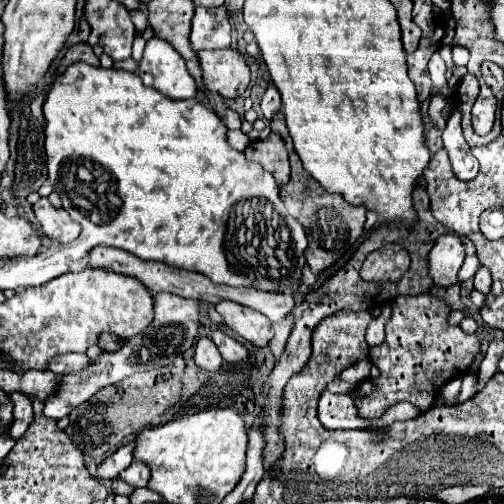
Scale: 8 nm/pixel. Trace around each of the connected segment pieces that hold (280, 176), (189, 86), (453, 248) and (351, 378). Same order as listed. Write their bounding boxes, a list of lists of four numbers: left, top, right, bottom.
[[244,132,290,186],[138,38,198,100],[430,234,464,286],[338,358,372,384]]

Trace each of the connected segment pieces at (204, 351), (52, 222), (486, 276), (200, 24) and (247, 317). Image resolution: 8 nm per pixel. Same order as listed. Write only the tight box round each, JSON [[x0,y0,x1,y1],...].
[[194,338,224,372],[34,198,80,242],[474,266,492,294],[190,6,230,52],[216,300,274,348]]

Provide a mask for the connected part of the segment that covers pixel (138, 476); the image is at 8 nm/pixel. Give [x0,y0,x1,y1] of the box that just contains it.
[118,460,150,488]

